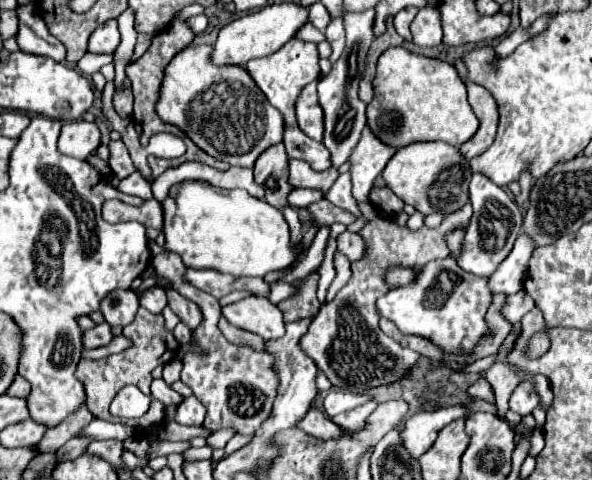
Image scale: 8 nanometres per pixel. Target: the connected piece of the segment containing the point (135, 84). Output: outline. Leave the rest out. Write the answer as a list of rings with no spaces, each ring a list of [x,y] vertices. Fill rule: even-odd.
[[[174,17],[174,21],[172,21],[162,33],[158,33],[158,35],[152,39],[148,51],[146,51],[136,63],[132,63],[132,65],[126,67],[126,75],[128,75],[128,79],[132,81],[132,89],[134,89],[134,115],[132,115],[132,119],[134,119],[134,127],[136,127],[138,135],[140,135],[140,143],[142,143],[144,147],[148,145],[148,139],[150,139],[152,135],[160,133],[160,131],[168,131],[168,133],[174,133],[174,135],[182,137],[182,129],[178,129],[176,125],[166,125],[164,121],[160,121],[160,117],[154,113],[154,105],[158,103],[158,89],[160,89],[160,85],[162,85],[164,67],[172,61],[174,55],[178,55],[186,45],[190,45],[190,43],[194,41],[194,37],[196,37],[196,35],[194,35],[194,31],[186,25],[186,21],[180,19],[180,17]]]

